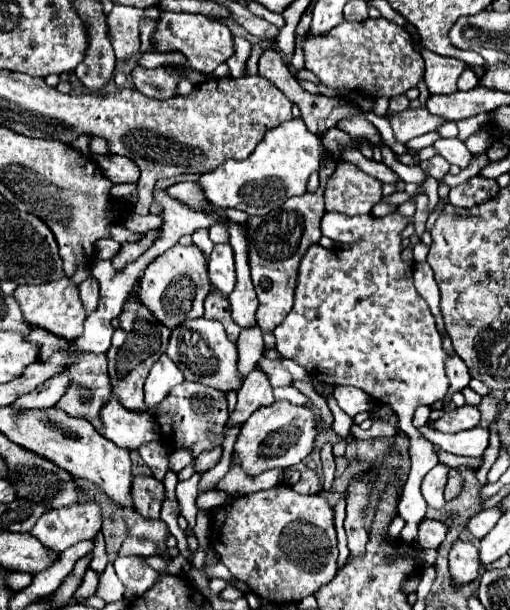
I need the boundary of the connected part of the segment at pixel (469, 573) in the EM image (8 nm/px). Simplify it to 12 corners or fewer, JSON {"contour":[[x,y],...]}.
{"contour":[[456,541],[450,555],[450,577],[456,589],[478,577],[478,551]]}

